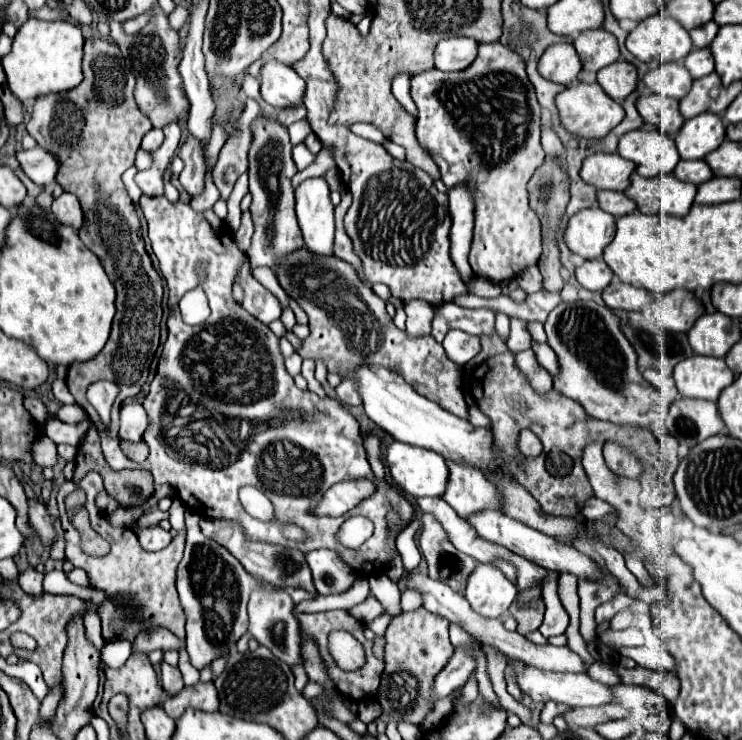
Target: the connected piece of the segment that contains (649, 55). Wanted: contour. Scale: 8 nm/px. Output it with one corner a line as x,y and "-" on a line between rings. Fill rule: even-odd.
656,13
636,25
626,39
626,49
644,63
682,61
692,51
692,39
676,19

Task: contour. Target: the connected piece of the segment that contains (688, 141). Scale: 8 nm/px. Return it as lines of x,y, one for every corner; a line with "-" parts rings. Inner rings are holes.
702,113
688,119
678,137
676,147
682,159
702,159
726,139
722,119
714,113

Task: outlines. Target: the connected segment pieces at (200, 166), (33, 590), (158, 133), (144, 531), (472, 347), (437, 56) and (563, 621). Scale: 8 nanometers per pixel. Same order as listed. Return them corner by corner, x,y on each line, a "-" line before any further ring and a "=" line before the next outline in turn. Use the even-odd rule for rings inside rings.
188,135
186,141
180,145
178,155
184,161
184,171
180,173
180,183
194,197
198,193
202,193
202,189
204,189
204,173
206,173
204,149
200,147
200,143
196,143
196,139
192,139
192,135
=
28,567
24,573
20,573
18,577
18,583
20,587
28,593
28,595
42,595
44,589
42,589
42,573
38,573
34,567
=
152,129
152,131
148,131
148,133
144,135
144,139
142,139
142,149
144,149
144,151
154,151
154,149
158,149
158,147
162,145
162,141
164,141
162,129
=
138,521
130,527
136,537
138,537
138,543
144,551
160,551
164,549
170,541
172,541
172,535
168,531
164,531
160,525
154,525
154,527
140,527
=
452,329
446,333
442,346
446,349
446,355
458,363
458,365
466,365
470,359
474,359
480,353
480,339
474,335
468,335
464,331
=
468,37
442,39
434,51
434,67
440,71
462,71
476,59
478,43
=
546,581
546,587
542,589
542,599
546,603
546,615
544,621
540,625
540,633
544,637
552,637
552,635
562,635
568,627
568,613
560,603
558,597
558,589
556,589
556,581

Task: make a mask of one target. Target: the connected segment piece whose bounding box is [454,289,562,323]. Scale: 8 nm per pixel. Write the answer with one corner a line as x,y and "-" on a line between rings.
538,291
534,295
528,295
522,303
516,303
512,301
508,295
500,295
496,299
484,299
484,297
478,297
478,295
472,295
472,293
466,293
458,299
454,299
458,305
462,307
496,307
498,311
506,313
508,317
518,317
518,319
524,319
524,321
540,321
544,323
546,315
562,301
560,299
560,293
552,293
552,291

